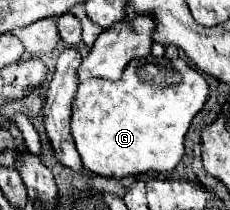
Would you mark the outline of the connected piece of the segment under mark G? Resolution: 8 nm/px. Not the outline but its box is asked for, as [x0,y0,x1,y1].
[71,56,209,178]

